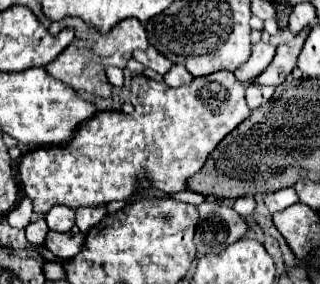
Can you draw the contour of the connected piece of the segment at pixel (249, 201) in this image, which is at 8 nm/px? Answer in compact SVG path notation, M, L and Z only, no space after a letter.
M239 198L239 200L235 200L233 210L235 210L239 216L249 216L249 214L253 214L253 210L255 210L255 200L253 200L253 198Z

